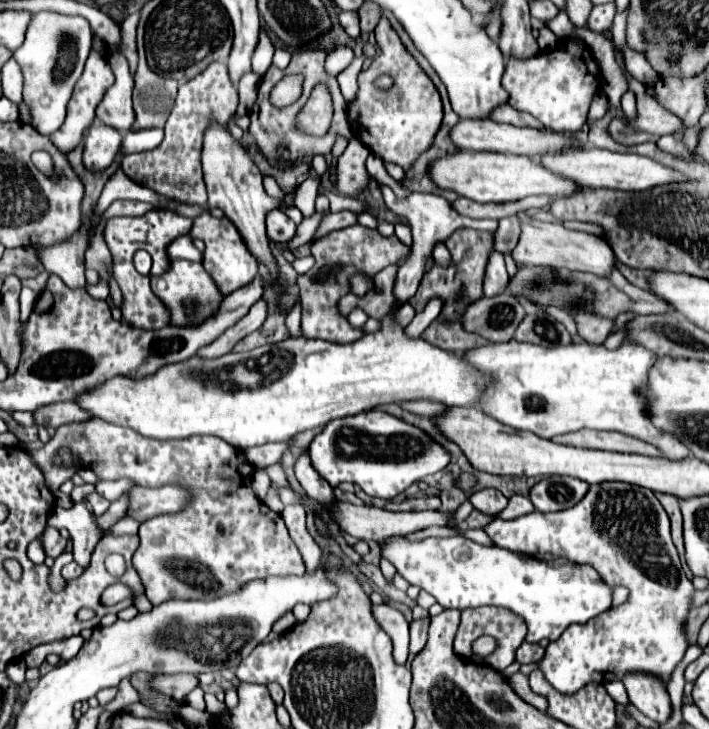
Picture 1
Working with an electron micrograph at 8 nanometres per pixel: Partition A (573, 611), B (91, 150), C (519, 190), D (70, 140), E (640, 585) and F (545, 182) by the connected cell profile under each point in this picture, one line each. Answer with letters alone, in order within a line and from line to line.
A
B
C F
D
E

